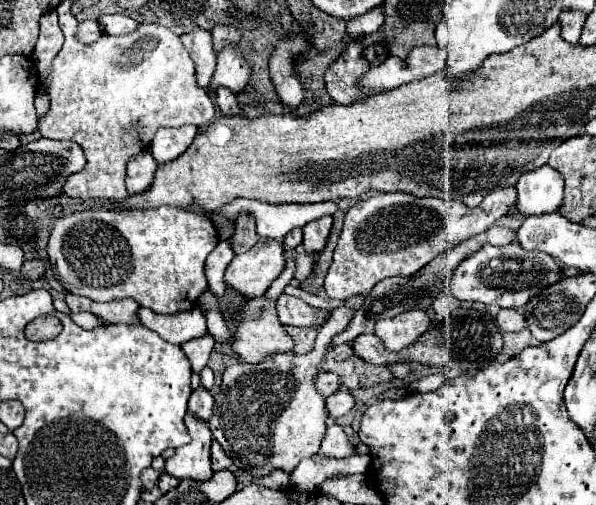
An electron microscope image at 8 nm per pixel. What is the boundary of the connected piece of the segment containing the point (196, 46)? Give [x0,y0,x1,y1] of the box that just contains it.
[181,31,215,91]

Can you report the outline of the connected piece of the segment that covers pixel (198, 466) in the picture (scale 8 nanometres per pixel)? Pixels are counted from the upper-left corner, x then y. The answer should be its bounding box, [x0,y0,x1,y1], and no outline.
[165,413,213,481]

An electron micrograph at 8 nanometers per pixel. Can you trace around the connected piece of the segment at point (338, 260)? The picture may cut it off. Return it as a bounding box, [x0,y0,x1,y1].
[325,187,515,299]

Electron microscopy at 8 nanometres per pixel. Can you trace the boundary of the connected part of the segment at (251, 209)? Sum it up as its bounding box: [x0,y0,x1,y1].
[219,199,337,241]

